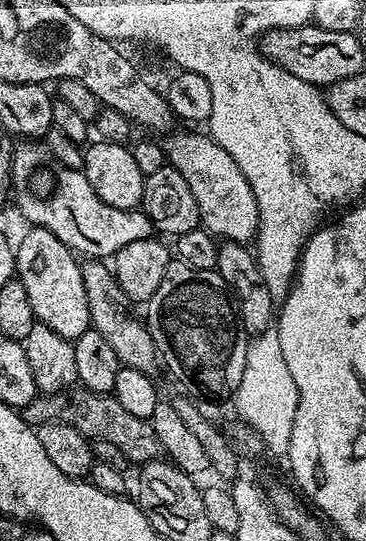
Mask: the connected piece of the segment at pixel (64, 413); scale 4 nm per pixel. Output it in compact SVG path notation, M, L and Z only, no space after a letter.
M82 388L58 390L56 394L39 394L28 406L22 407L21 413L32 428L41 427L47 421L64 422L95 442L109 440L109 444L118 448L131 464L149 462L163 454L153 432L153 424L141 416L132 416L122 404L117 404L111 394L98 394Z

